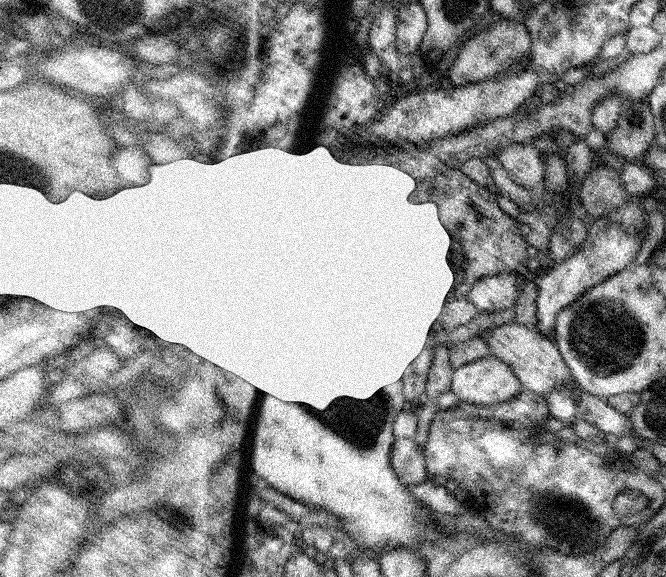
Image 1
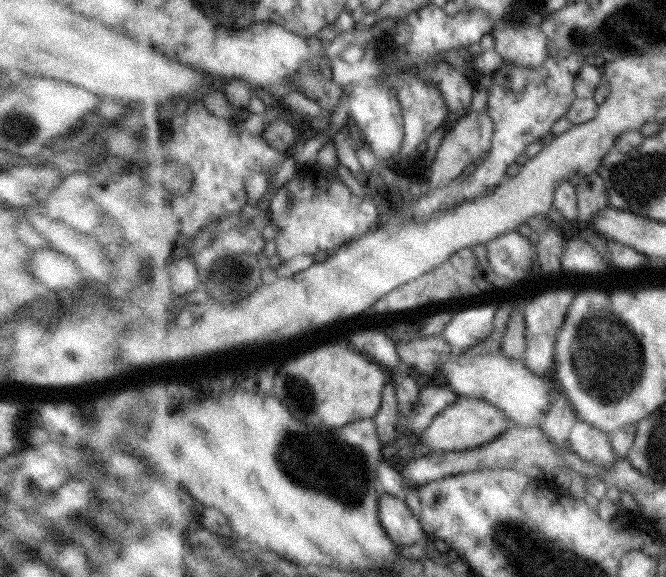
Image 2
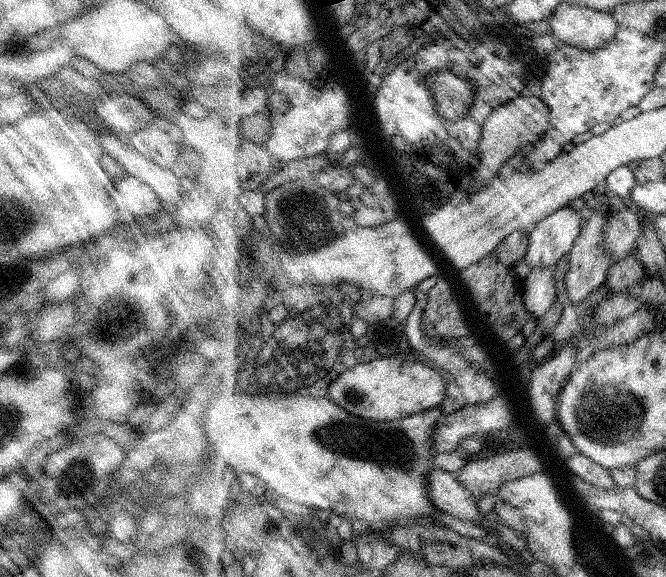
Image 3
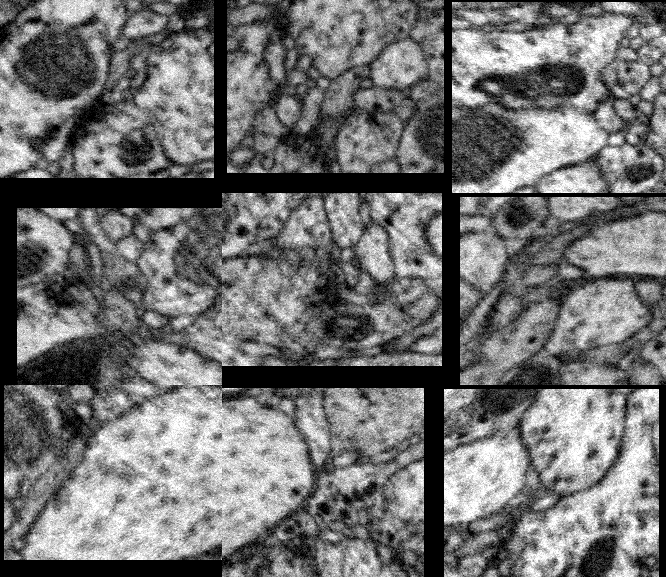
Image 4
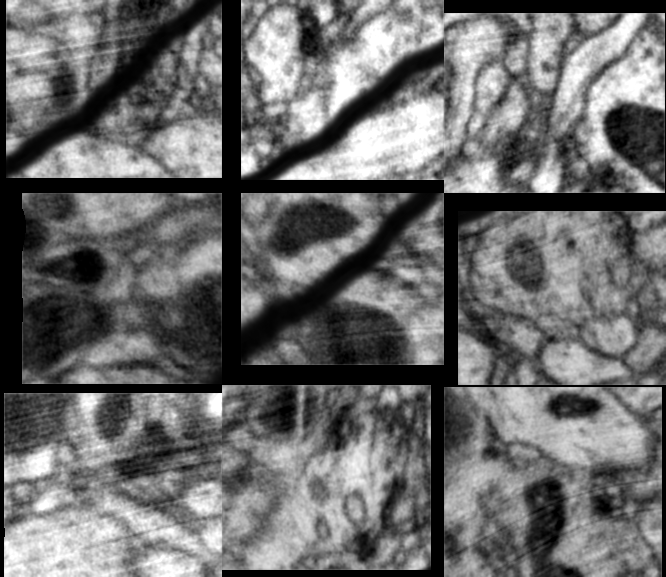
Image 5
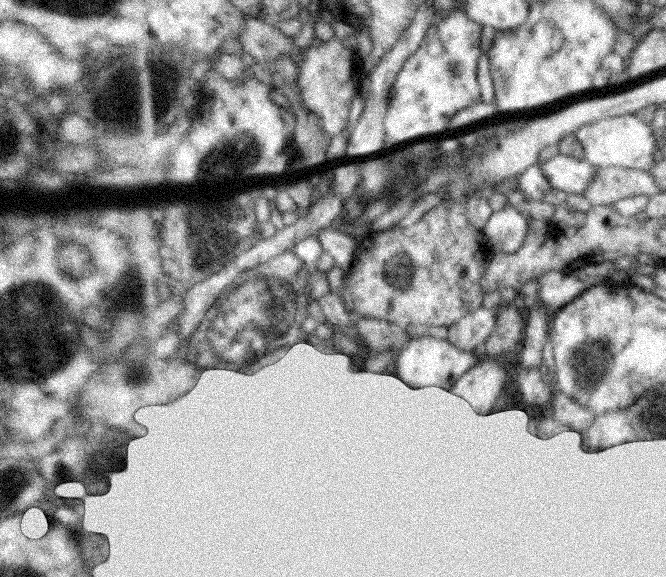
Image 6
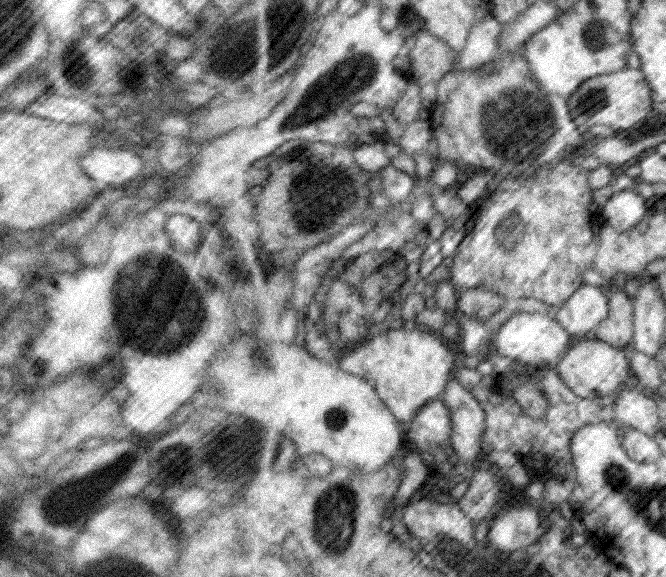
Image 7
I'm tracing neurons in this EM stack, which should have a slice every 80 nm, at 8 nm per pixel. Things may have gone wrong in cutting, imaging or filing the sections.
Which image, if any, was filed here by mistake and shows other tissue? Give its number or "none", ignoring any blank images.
4

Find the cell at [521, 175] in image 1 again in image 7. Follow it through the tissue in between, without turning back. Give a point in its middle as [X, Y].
[625, 209]

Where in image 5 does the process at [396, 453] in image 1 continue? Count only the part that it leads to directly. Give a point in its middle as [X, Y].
[493, 82]

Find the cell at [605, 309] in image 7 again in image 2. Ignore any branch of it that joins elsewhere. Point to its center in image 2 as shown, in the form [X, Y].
[474, 325]

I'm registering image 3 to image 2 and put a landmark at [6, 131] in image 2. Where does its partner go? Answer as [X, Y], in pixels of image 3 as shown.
[90, 46]

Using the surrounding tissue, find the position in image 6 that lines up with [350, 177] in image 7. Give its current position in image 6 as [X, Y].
[239, 209]

